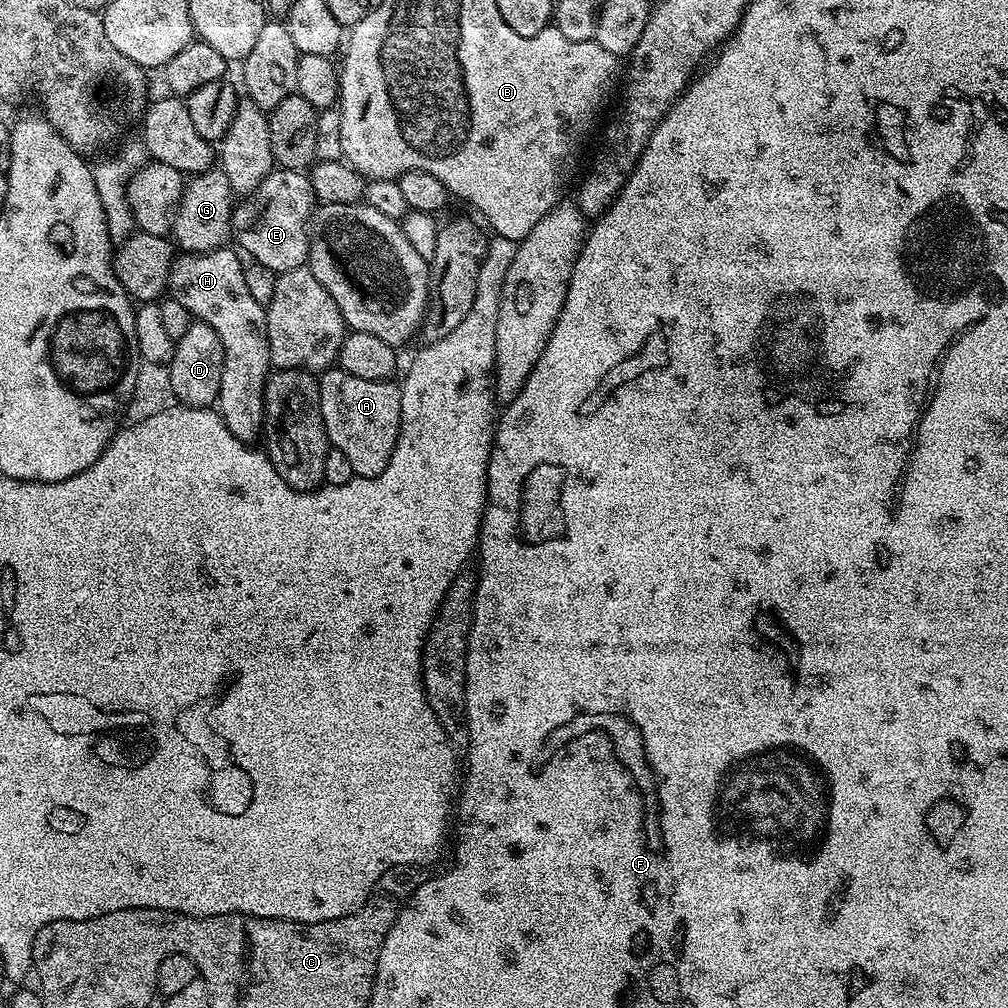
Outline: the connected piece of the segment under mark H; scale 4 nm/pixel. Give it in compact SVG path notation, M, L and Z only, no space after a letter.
M225 246L209 252L186 252L177 255L172 261L172 269L168 275L167 291L170 293L171 299L182 302L182 306L186 306L186 310L190 310L193 318L206 322L206 326L210 326L214 329L214 334L218 334L224 347L218 411L230 432L234 434L234 438L251 445L253 442L259 441L262 436L264 387L270 375L272 359L266 334L265 305L254 302L244 277L245 261L240 261L230 249L231 247Z

